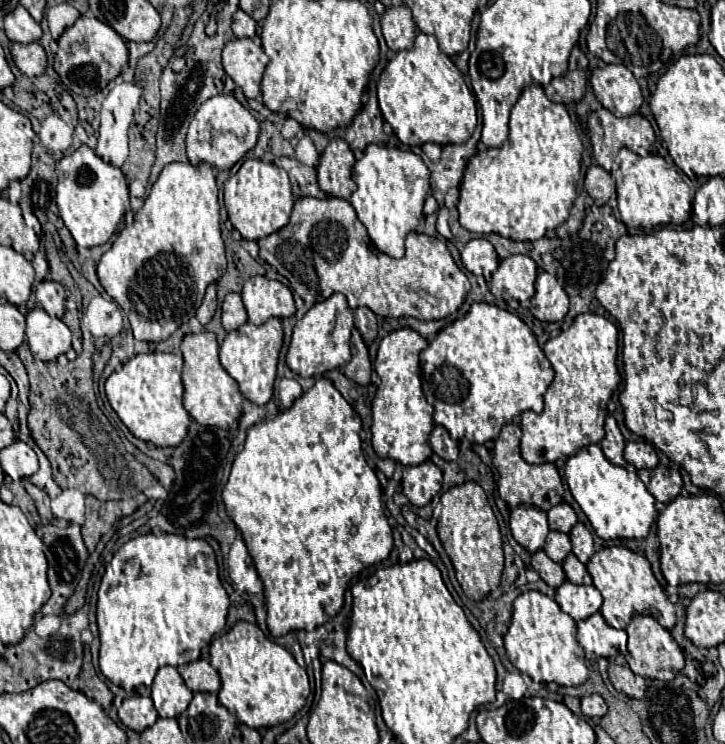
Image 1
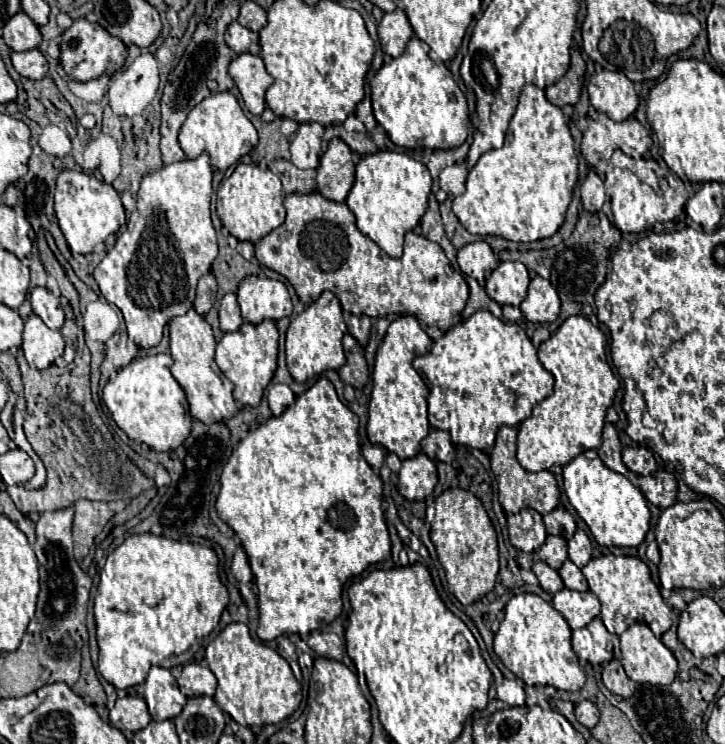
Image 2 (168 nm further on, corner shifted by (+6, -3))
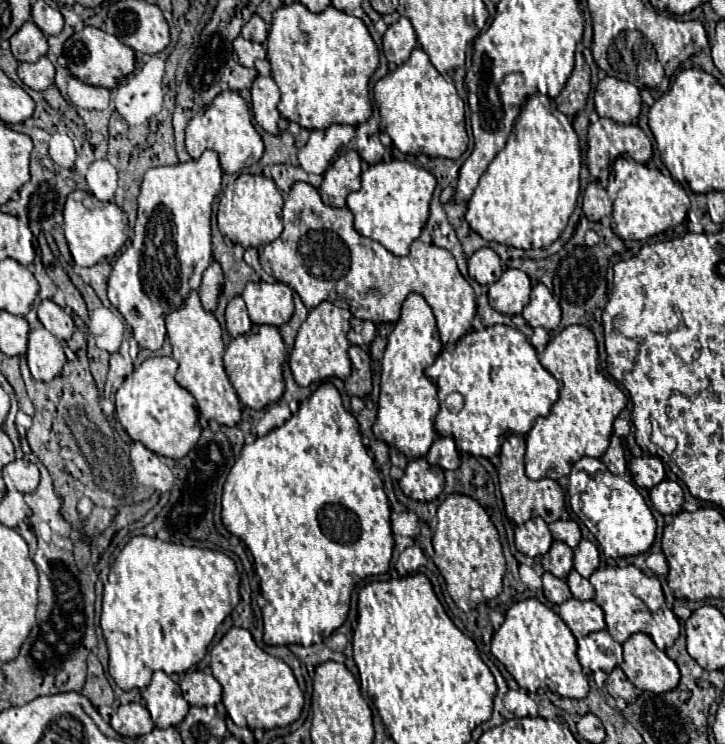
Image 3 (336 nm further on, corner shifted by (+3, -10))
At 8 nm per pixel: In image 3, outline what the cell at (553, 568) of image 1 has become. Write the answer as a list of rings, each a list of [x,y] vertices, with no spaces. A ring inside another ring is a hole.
[[[546,571],[542,575],[542,581],[544,581],[544,595],[546,595],[546,599],[550,603],[560,605],[560,603],[564,603],[566,599],[572,597],[572,593],[570,593],[570,589],[568,589],[568,585],[566,585],[564,579],[558,579],[558,577],[554,577],[552,573]]]

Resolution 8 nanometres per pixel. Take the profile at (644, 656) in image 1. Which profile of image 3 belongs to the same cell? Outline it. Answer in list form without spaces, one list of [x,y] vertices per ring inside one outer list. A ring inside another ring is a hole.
[[[634,633],[622,647],[624,663],[620,667],[638,689],[666,693],[678,685],[678,665],[646,633]]]

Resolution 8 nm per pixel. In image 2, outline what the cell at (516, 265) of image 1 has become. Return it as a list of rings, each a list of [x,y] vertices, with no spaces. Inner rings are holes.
[[[501,262],[487,280],[487,294],[501,306],[519,306],[527,296],[529,272],[521,262]]]

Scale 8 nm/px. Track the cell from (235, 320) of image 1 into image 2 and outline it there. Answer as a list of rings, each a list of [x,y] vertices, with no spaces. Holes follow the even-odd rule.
[[[229,292],[221,298],[221,308],[219,308],[219,320],[221,320],[221,330],[223,332],[235,332],[243,324],[241,318],[241,308],[237,304],[237,294]]]

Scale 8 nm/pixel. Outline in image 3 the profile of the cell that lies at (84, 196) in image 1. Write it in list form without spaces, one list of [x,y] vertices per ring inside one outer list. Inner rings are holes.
[[[72,191],[66,197],[66,205],[64,205],[64,233],[66,233],[66,241],[70,247],[70,253],[76,261],[76,265],[82,267],[92,267],[98,261],[116,255],[124,241],[128,239],[126,233],[126,223],[124,223],[124,213],[116,203],[102,203],[98,199],[94,199],[94,195],[90,195],[88,191]]]

